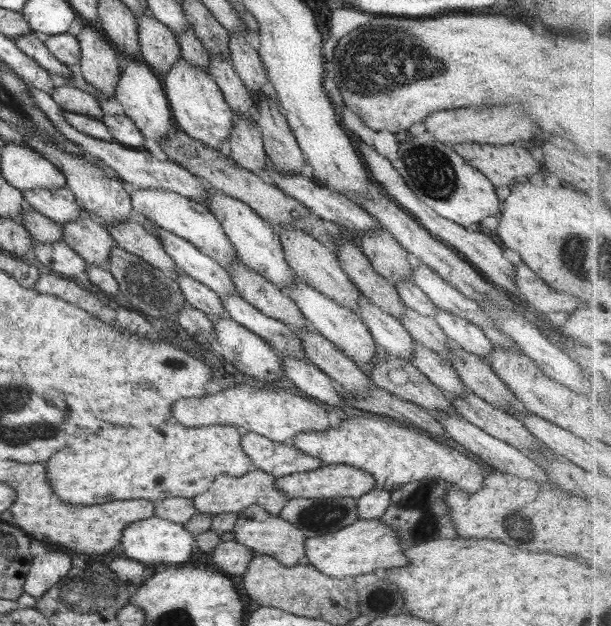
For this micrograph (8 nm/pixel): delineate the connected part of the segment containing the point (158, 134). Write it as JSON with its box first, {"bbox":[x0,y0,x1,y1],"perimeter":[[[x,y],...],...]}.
{"bbox":[113,58,173,144],"perimeter":[[[140,58],[130,59],[124,67],[121,68],[120,78],[113,94],[114,99],[120,102],[124,113],[138,126],[138,130],[159,144],[166,138],[173,128],[172,114],[170,105],[166,98],[162,83],[153,70],[146,65]]]}

